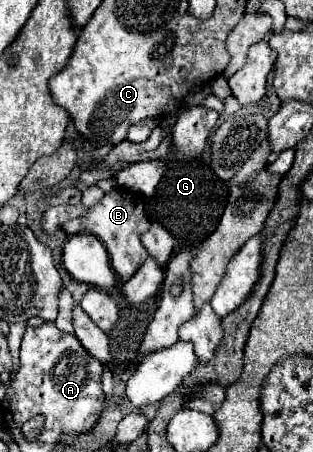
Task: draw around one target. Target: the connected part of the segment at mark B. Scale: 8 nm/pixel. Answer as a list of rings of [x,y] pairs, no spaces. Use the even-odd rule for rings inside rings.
[[[113,189],[109,193],[105,193],[105,197],[95,203],[93,207],[87,209],[85,215],[71,219],[63,225],[63,231],[67,235],[75,235],[75,233],[91,233],[95,237],[99,237],[109,253],[109,261],[111,261],[111,269],[117,273],[119,281],[125,283],[129,281],[129,277],[133,277],[133,273],[139,269],[139,265],[147,259],[147,249],[141,243],[141,235],[149,229],[149,219],[145,215],[143,203],[139,197],[135,197],[133,193],[123,193],[119,189]]]

